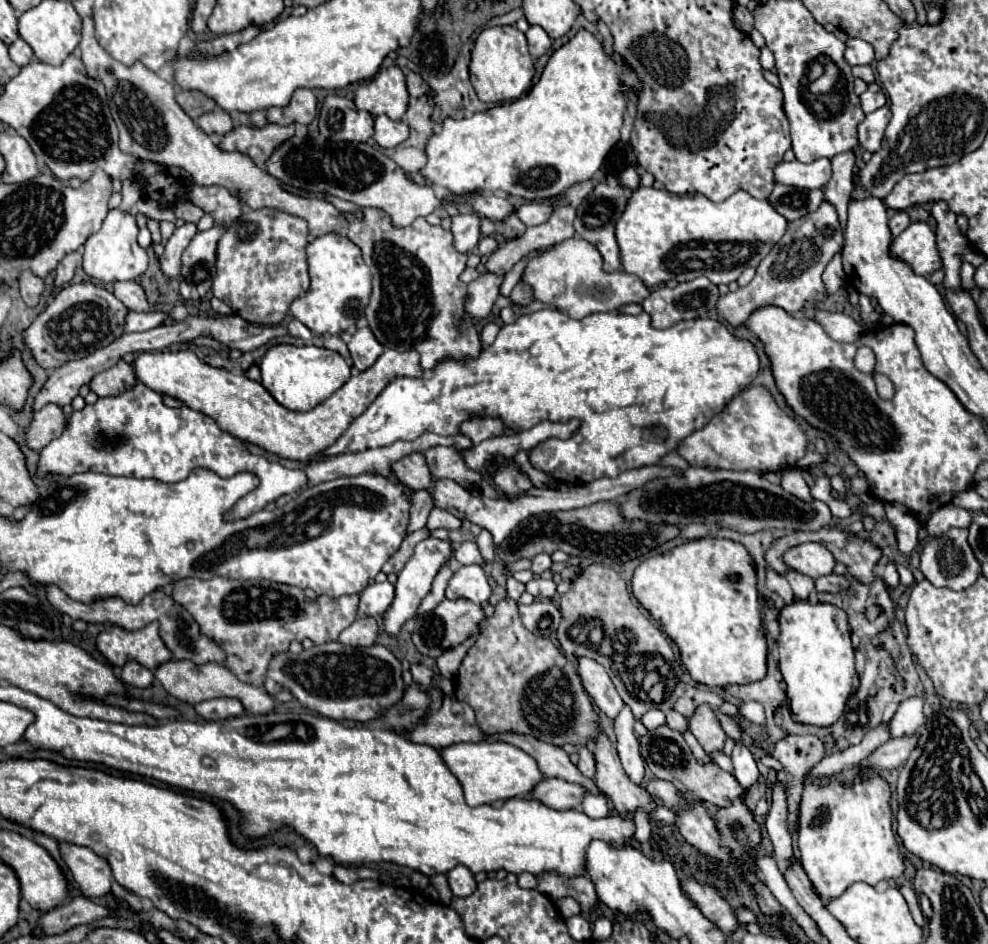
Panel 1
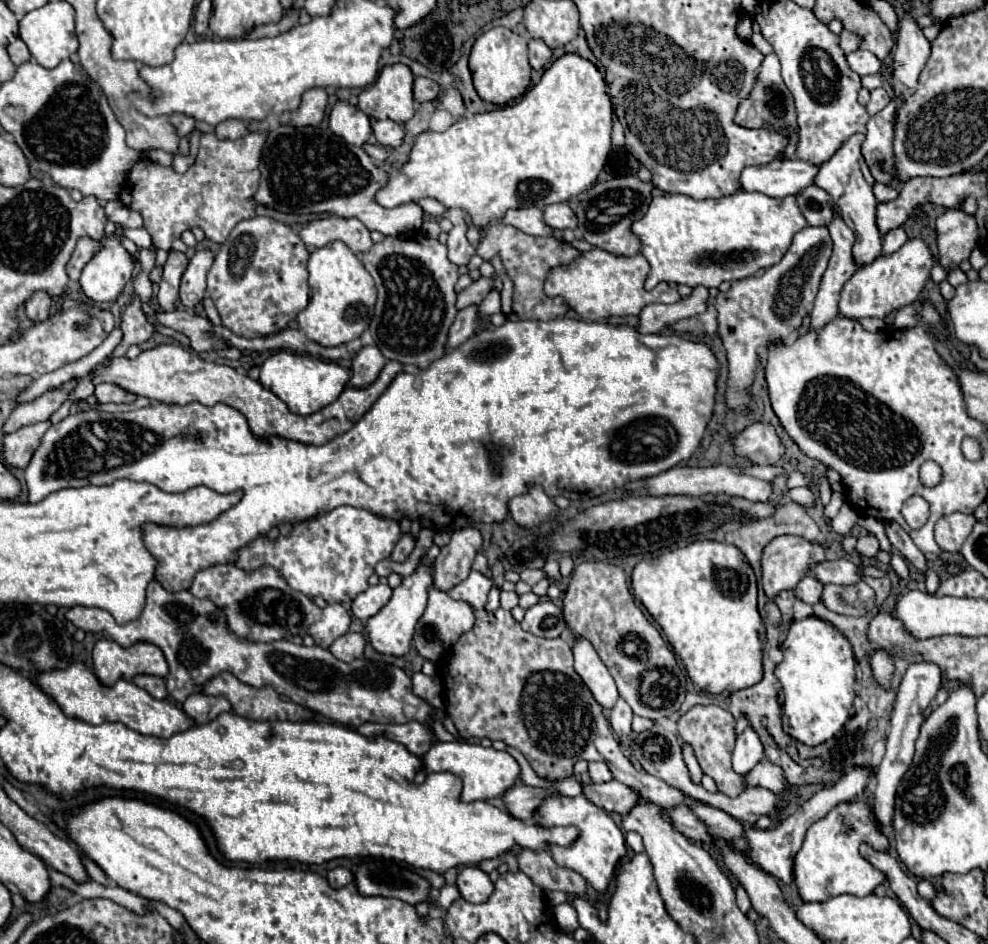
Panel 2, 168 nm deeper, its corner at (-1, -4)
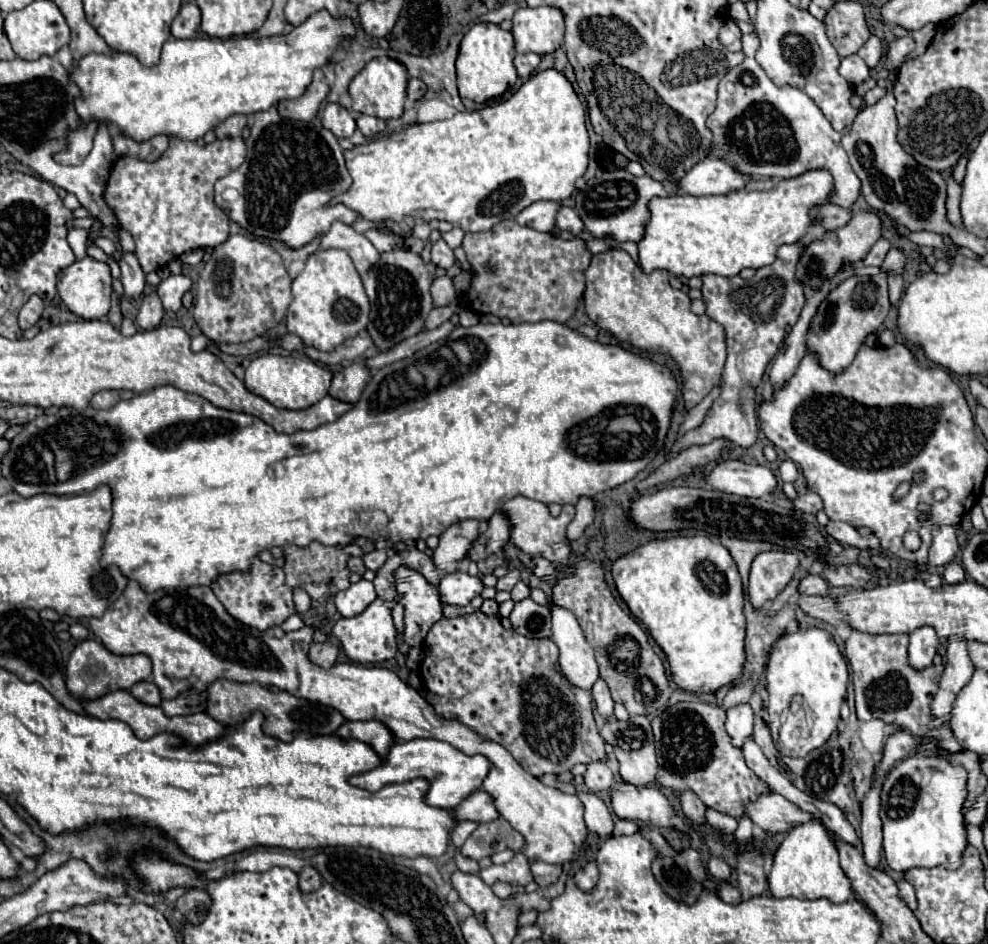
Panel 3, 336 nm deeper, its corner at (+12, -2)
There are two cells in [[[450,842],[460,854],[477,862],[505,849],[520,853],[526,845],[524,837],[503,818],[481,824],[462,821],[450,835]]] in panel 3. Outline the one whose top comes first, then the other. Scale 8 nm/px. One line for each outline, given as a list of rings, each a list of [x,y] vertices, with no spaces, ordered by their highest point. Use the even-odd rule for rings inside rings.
[[[500,818],[488,823],[478,824],[458,850],[465,857],[480,861],[482,857],[510,849],[520,853],[526,842],[523,836],[506,819]]]
[[[462,821],[458,827],[455,827],[453,834],[450,835],[451,845],[459,850],[468,839],[469,835],[477,829],[478,823],[473,821]]]

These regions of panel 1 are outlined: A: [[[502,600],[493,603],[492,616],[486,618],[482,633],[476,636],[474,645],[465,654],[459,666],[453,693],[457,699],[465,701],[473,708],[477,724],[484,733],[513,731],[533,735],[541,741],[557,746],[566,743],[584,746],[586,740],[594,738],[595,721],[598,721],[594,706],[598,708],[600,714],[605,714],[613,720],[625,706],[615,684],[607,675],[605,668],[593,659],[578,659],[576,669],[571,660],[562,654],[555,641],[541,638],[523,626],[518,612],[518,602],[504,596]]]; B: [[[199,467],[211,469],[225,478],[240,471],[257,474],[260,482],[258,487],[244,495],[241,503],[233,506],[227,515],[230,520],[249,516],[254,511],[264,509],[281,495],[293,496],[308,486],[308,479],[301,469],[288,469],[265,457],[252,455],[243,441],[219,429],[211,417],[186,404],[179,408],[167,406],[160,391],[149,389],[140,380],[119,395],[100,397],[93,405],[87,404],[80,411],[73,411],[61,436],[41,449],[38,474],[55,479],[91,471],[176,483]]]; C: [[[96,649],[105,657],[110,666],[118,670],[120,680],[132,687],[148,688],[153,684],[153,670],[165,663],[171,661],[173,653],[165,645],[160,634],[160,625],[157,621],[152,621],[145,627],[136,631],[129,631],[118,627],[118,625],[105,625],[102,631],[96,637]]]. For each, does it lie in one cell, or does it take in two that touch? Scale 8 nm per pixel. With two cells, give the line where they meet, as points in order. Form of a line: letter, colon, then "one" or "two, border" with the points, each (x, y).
A: two, border (577, 669), (582, 687), (594, 705)
B: one
C: two, border (117, 669), (127, 660), (132, 659), (140, 662), (151, 672)

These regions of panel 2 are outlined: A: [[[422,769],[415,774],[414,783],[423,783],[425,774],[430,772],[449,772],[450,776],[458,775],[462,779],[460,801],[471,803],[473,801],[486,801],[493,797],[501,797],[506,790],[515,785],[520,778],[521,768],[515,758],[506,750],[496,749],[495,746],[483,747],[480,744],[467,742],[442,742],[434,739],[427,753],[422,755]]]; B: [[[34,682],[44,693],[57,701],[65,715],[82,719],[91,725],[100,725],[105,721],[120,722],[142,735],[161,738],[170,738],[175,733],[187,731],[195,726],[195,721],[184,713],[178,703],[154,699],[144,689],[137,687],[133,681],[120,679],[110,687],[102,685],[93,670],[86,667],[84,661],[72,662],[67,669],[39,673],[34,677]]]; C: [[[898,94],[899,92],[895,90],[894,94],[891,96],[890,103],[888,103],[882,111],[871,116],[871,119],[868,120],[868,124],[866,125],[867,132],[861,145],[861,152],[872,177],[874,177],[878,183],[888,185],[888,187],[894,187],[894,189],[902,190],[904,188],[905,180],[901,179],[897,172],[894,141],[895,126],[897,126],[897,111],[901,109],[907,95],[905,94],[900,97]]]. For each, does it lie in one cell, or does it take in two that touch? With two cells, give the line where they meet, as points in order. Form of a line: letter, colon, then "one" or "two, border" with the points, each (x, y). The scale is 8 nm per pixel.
A: one
B: one
C: one

